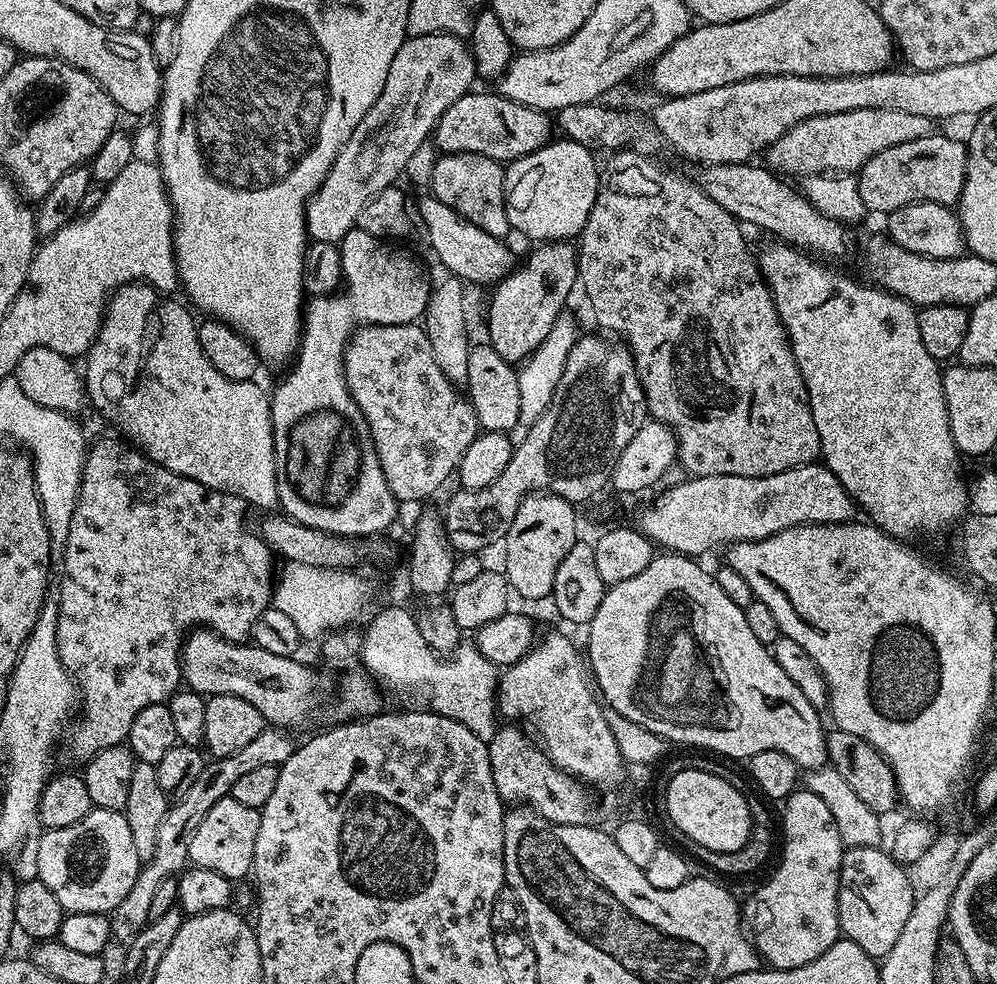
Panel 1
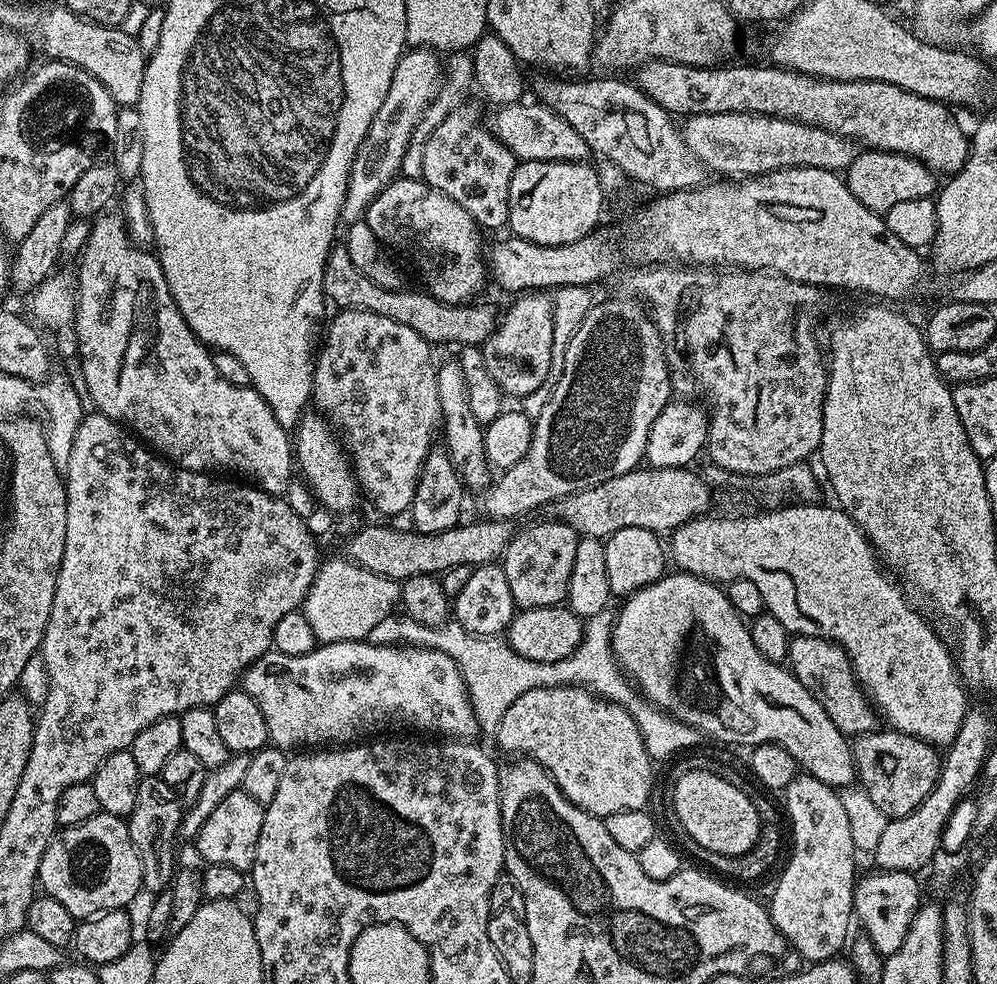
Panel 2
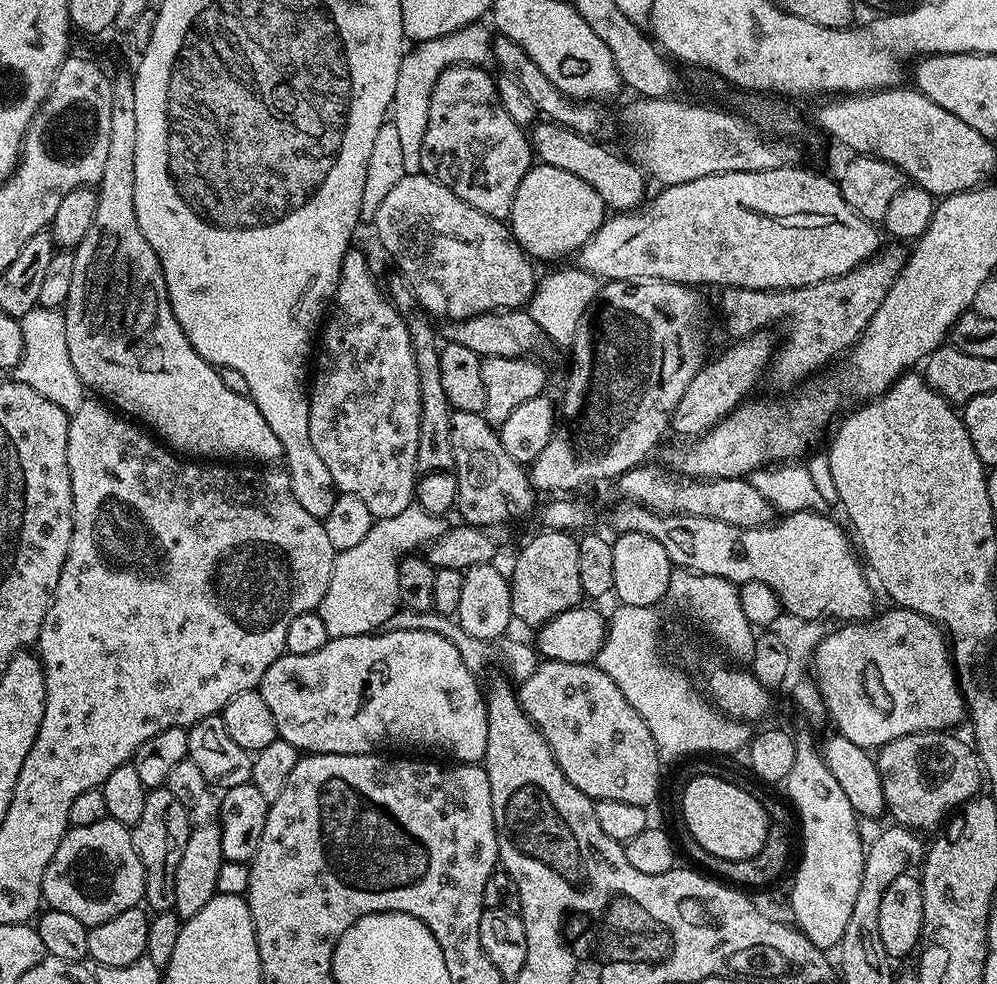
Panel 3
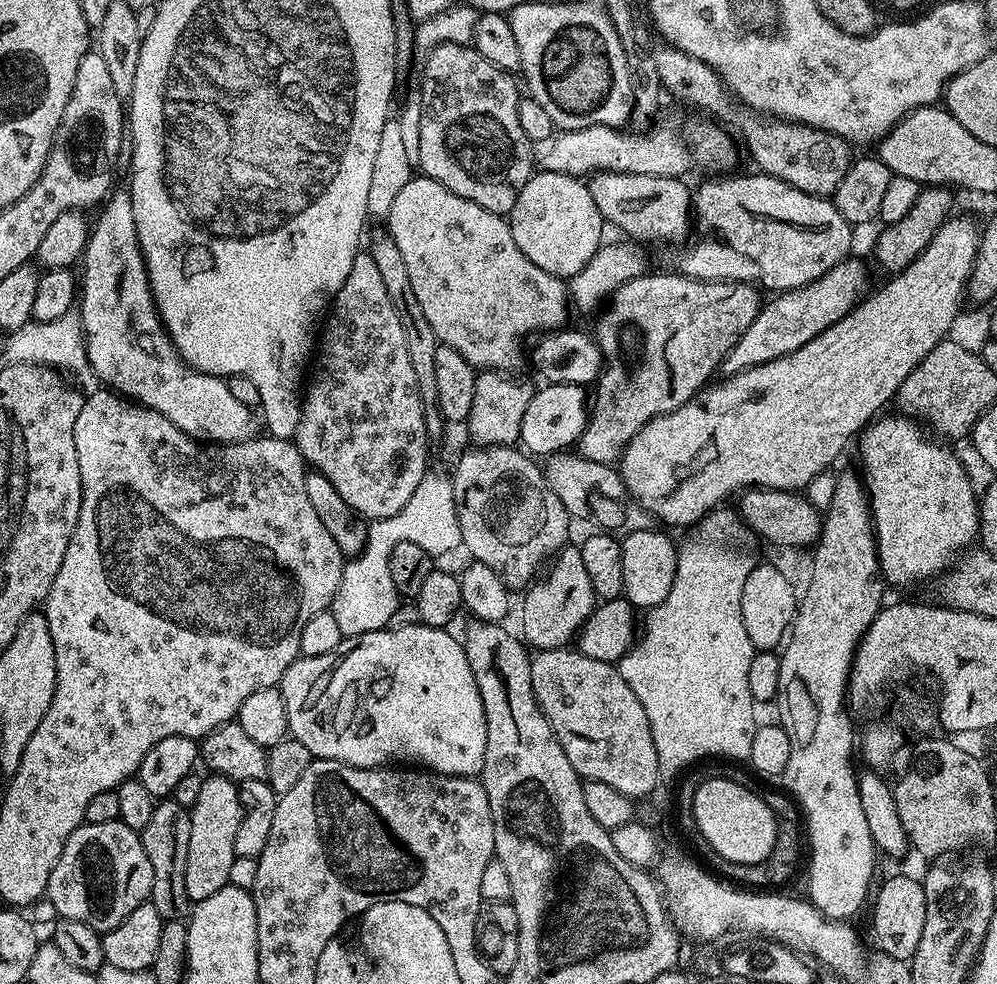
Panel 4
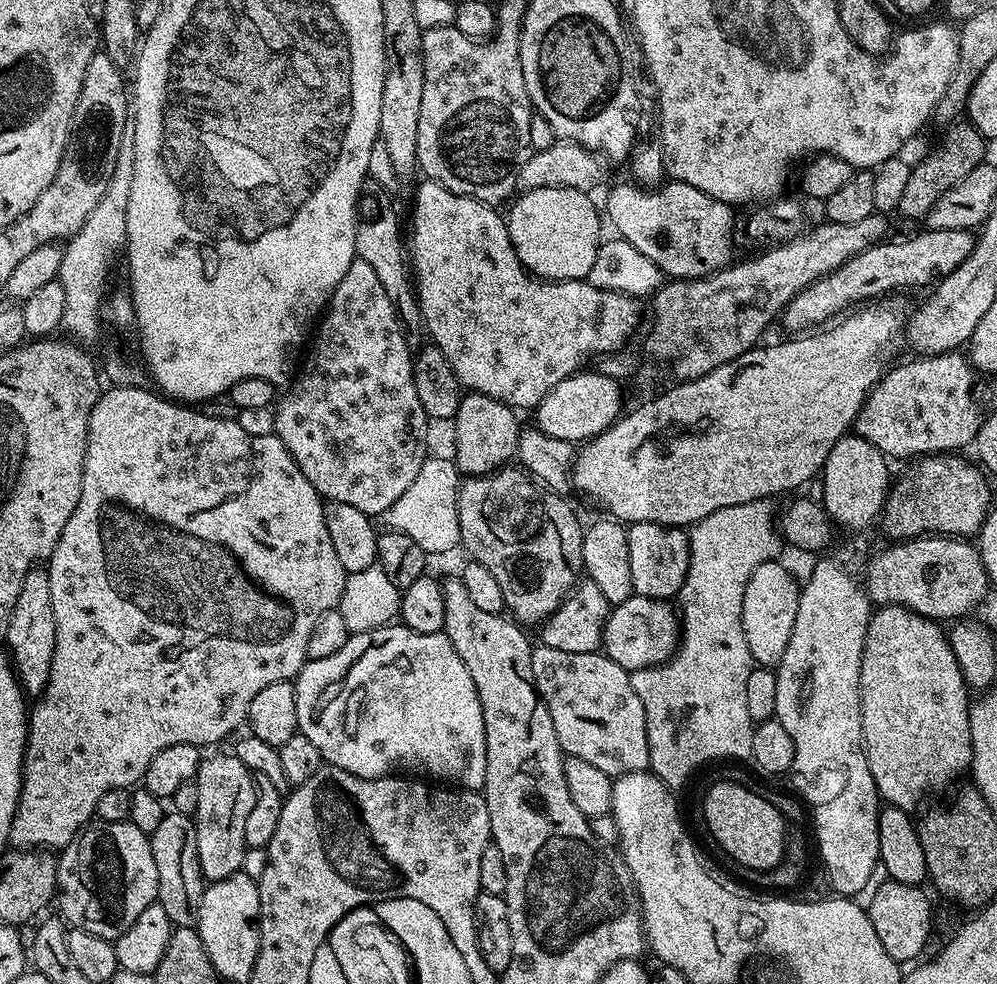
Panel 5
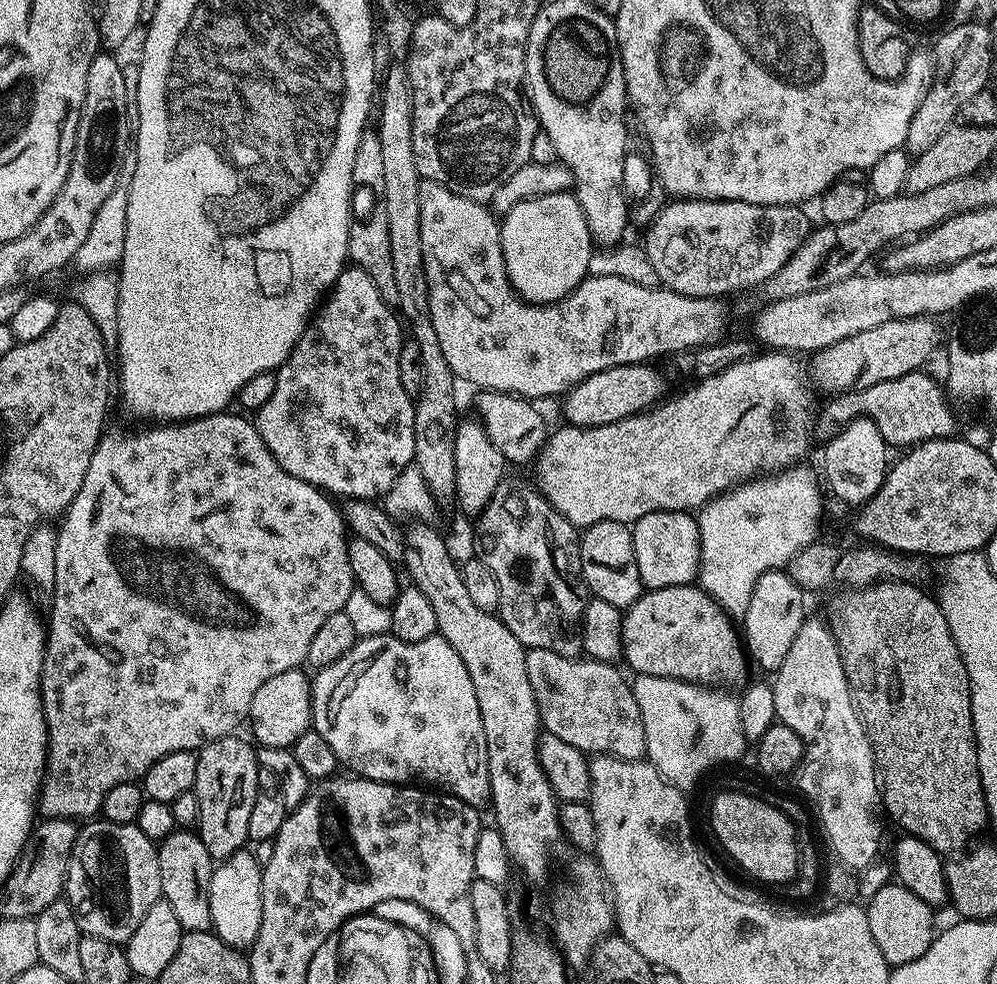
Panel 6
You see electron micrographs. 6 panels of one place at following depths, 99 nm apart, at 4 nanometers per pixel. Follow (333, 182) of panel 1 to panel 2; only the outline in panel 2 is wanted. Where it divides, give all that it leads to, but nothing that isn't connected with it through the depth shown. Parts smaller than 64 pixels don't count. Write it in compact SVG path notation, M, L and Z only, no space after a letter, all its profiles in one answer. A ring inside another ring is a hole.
M412 48L401 56L394 78L390 78L390 90L386 90L386 98L382 106L378 106L378 114L374 114L374 122L370 122L370 130L366 130L366 138L362 138L348 171L348 189L342 213L345 221L359 221L377 194L401 175L400 167L403 155L411 145L411 134L426 109L437 99L443 83L445 65L433 49Z

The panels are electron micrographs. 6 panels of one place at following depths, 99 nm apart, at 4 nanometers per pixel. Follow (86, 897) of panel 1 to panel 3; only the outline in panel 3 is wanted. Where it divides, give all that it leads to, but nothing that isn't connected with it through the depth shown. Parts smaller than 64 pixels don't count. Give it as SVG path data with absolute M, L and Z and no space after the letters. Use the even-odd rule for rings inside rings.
M109 818L91 826L69 827L62 842L58 842L58 850L54 850L54 858L50 858L50 866L46 866L42 900L48 908L66 910L66 914L74 914L78 922L91 926L114 918L114 914L122 914L122 910L137 907L143 898L144 867L138 858L129 825Z

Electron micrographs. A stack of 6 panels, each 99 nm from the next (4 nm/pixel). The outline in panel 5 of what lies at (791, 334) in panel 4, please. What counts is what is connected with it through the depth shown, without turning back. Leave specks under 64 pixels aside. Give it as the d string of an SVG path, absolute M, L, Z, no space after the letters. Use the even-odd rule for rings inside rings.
M928 228L917 236L908 236L905 240L896 240L893 244L881 242L862 250L854 258L842 262L838 270L818 278L806 290L802 290L785 306L782 321L789 328L789 333L800 334L813 326L831 321L835 312L843 313L853 306L887 297L895 288L920 288L923 284L931 285L949 276L966 258L970 258L972 248L976 245L976 236L969 230L934 230ZM932 280L932 281L931 281ZM864 300L864 301L863 301ZM851 304L856 304L852 305ZM849 307L849 308L848 308ZM843 308L848 308L844 309ZM829 319L829 320L828 320ZM823 320L828 320L824 321ZM821 323L821 324L820 324ZM811 324L816 324L812 325ZM809 327L809 328L808 328Z

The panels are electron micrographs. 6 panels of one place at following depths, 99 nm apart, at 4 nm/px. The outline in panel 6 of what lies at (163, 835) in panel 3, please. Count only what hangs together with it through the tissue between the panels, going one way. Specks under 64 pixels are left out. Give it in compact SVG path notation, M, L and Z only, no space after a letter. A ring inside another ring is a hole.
M177 830L159 841L158 874L160 875L160 894L170 902L174 915L184 927L185 932L207 932L212 927L210 918L210 878L214 861L206 850L202 838L192 830Z

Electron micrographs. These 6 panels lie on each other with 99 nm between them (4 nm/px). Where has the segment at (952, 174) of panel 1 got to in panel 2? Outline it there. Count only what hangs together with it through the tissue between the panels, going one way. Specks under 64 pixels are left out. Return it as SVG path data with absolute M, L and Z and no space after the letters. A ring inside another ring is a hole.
M873 150L857 151L854 162L846 169L846 183L850 194L871 212L885 213L897 202L911 202L914 198L927 200L938 192L937 173L920 160L902 153Z

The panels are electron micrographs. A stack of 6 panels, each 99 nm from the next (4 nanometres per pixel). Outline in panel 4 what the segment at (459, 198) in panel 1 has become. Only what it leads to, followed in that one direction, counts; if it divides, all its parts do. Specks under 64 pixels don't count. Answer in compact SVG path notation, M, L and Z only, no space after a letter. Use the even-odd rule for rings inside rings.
M440 44L427 53L423 60L424 81L421 82L420 88L418 88L418 95L421 100L421 133L419 135L421 158L418 165L419 171L430 179L437 180L442 186L446 186L446 190L450 190L486 210L501 214L511 213L514 202L518 202L518 194L522 190L522 186L526 186L526 182L531 178L534 171L534 144L533 141L526 138L526 134L522 134L522 126L518 123L518 106L522 99L522 92L520 93L516 89L517 77L513 73L504 72L498 66L494 66L494 62L486 62L486 58L482 58L482 54L478 54L474 47L467 44Z

